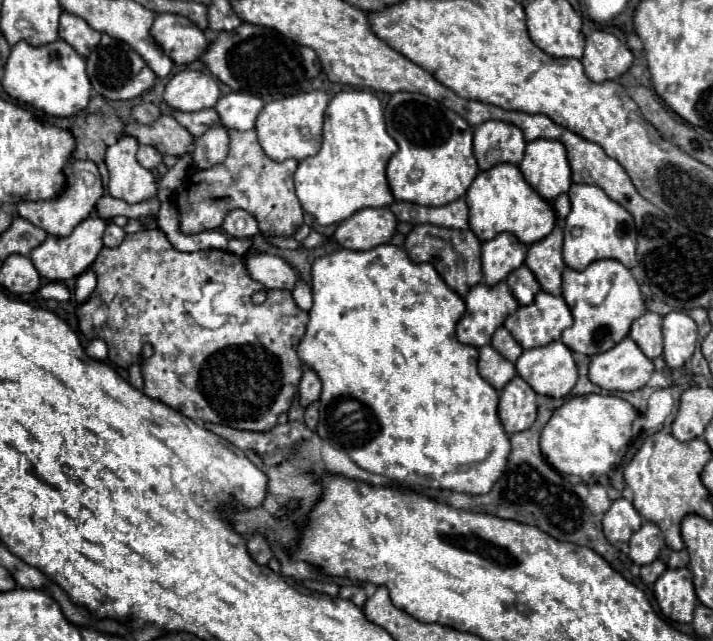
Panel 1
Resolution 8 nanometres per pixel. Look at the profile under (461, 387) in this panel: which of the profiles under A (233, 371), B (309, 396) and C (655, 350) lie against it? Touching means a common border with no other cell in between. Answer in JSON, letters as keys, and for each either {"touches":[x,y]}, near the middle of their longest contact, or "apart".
{"A":{"touches":[300,341]},"B":{"touches":[318,379]},"C":"apart"}

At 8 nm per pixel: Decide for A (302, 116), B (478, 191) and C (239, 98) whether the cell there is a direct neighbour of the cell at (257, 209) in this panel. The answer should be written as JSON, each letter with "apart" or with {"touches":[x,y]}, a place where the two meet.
{"A":{"touches":[268,155]},"B":"apart","C":{"touches":[241,130]}}

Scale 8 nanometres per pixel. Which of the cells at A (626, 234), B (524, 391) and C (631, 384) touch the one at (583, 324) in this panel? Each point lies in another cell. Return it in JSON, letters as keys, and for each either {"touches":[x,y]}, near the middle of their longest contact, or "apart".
{"A":{"touches":[601,259]},"B":"apart","C":{"touches":[610,348]}}

